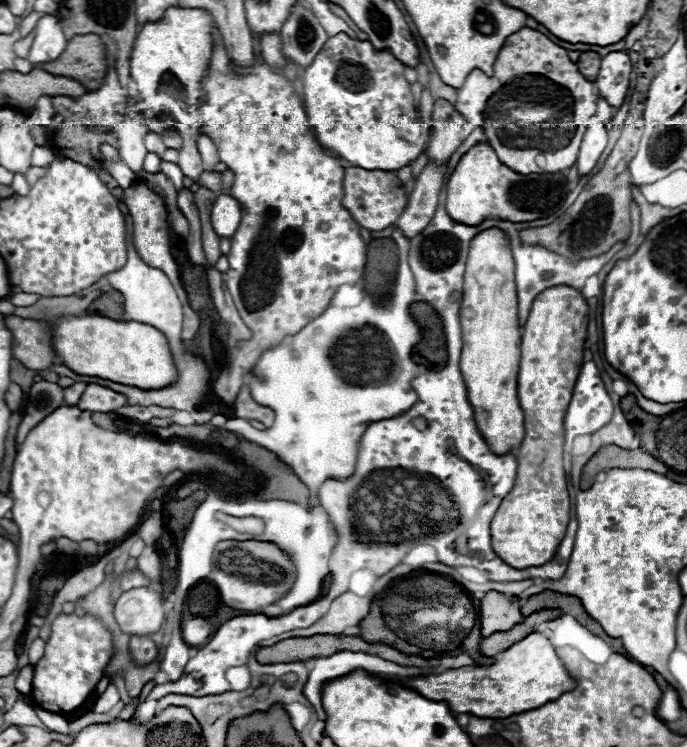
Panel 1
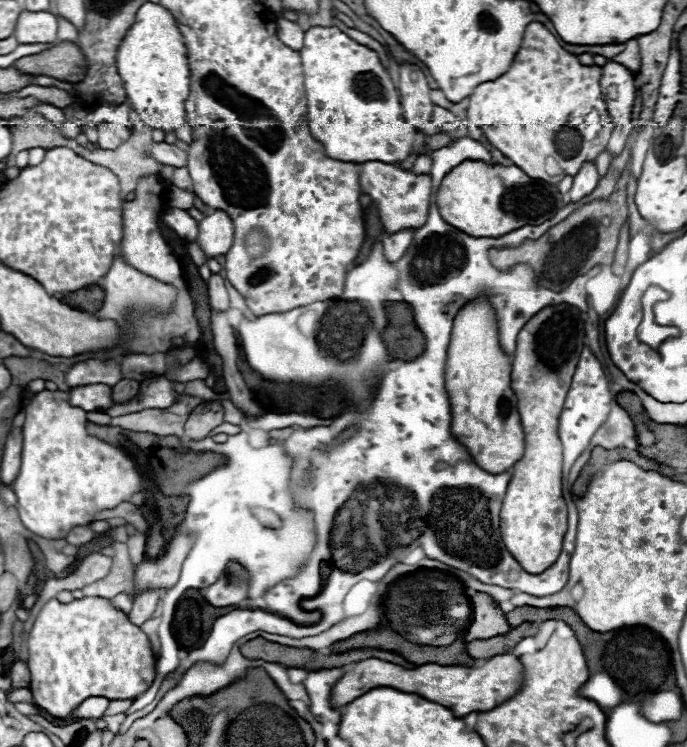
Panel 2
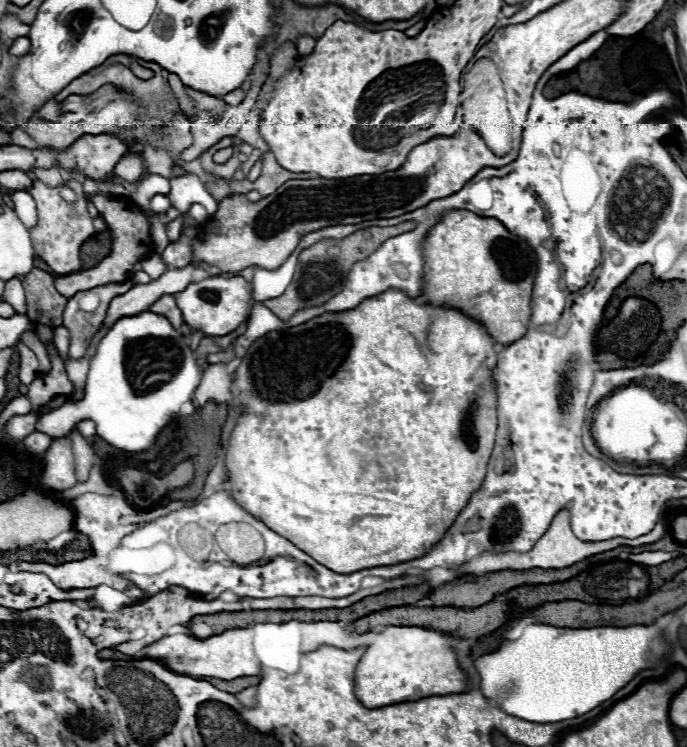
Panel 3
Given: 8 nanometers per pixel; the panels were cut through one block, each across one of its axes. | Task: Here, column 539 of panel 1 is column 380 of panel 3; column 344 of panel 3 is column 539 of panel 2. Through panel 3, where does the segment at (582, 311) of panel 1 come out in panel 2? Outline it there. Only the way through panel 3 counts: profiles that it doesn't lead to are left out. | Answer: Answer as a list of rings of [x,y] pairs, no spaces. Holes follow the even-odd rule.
[[[572,304],[546,306],[536,312],[518,334],[518,346],[512,358],[512,390],[518,398],[518,412],[526,434],[526,450],[522,460],[514,464],[514,474],[508,484],[502,510],[500,510],[500,532],[506,550],[526,568],[526,572],[544,572],[554,564],[562,550],[562,538],[566,534],[566,502],[562,498],[562,443],[558,438],[558,416],[564,406],[566,392],[570,388],[580,352],[584,348],[584,322],[580,310]]]

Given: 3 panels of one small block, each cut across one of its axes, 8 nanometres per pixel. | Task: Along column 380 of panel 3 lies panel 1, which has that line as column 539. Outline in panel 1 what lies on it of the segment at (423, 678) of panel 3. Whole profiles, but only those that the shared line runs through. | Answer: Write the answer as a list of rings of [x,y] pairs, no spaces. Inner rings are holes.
[[[532,632],[510,646],[492,666],[464,666],[442,674],[428,674],[398,682],[420,692],[428,700],[444,700],[454,714],[472,714],[480,718],[508,718],[512,714],[540,708],[576,688],[576,680],[568,674],[550,640],[540,632]]]

